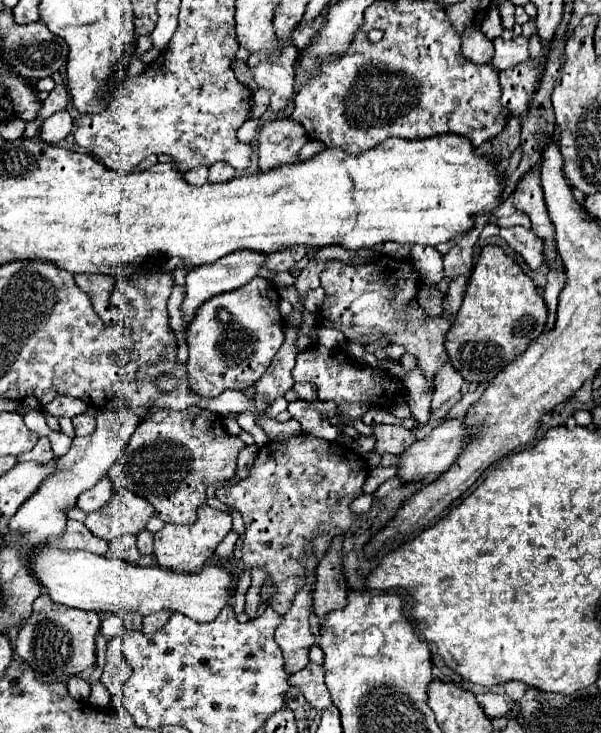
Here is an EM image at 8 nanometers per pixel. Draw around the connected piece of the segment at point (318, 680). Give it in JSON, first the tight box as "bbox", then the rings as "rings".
{"bbox":[288,662,332,710],"rings":[[[310,662],[300,672],[292,674],[288,680],[290,680],[292,686],[298,686],[304,692],[306,700],[316,710],[324,710],[324,708],[328,708],[328,704],[332,704],[330,692],[328,692],[328,688],[324,684],[324,668],[322,666]]]}

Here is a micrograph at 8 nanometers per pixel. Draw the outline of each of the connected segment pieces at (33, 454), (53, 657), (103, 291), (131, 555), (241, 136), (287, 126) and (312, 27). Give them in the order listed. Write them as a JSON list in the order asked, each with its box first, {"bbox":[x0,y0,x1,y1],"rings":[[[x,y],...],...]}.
[{"bbox":[18,436,54,462],"rings":[[[42,436],[30,452],[24,452],[24,454],[18,456],[18,462],[28,462],[28,460],[48,462],[48,460],[52,460],[52,458],[54,458],[54,454],[52,454],[52,448],[50,448],[50,440]]]},{"bbox":[14,594,100,678],"rings":[[[42,594],[34,602],[34,612],[30,620],[20,628],[14,650],[40,674],[54,678],[82,676],[86,668],[94,668],[96,664],[98,630],[100,630],[100,616],[96,612],[64,608],[62,604],[56,604],[48,600],[46,594]]]},{"bbox":[74,274,122,324],"rings":[[[76,274],[74,276],[76,286],[90,296],[90,302],[96,310],[96,314],[102,316],[106,324],[118,324],[122,320],[120,312],[110,304],[114,278],[112,276],[100,276],[100,274]]]},{"bbox":[106,536,140,562],"rings":[[[120,536],[116,540],[110,542],[110,550],[106,554],[108,558],[120,558],[124,562],[138,562],[140,560],[140,552],[136,548],[136,536]]]},{"bbox":[236,120,258,143],"rings":[[[247,120],[236,133],[238,140],[245,143],[253,141],[258,133],[258,120]]]},{"bbox":[258,118,308,172],"rings":[[[290,118],[266,122],[258,134],[258,166],[260,172],[284,164],[296,164],[300,148],[308,142],[304,126],[292,122]]]},{"bbox":[290,16,324,48],"rings":[[[318,16],[318,18],[312,20],[310,24],[298,24],[298,26],[292,30],[292,42],[290,42],[290,44],[294,44],[296,48],[304,48],[304,46],[310,42],[310,38],[318,32],[322,20],[324,20],[324,16]]]}]

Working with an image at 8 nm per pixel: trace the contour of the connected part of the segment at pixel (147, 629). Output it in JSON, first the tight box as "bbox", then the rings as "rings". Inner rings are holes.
{"bbox":[142,610,170,634],"rings":[[[168,610],[150,614],[150,616],[144,616],[144,628],[142,628],[142,632],[144,632],[144,634],[154,634],[154,632],[158,632],[168,620],[170,620],[170,612],[168,612]]]}

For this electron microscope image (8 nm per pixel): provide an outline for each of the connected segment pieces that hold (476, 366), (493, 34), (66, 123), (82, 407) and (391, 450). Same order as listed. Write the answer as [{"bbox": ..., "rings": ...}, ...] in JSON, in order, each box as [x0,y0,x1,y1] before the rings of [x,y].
[{"bbox":[444,246,546,382],"rings":[[[486,246],[472,270],[462,306],[446,334],[444,348],[450,364],[466,382],[490,382],[504,366],[520,356],[540,332],[544,332],[546,316],[546,304],[534,282],[500,246]]]},{"bbox":[482,8,504,40],"rings":[[[494,8],[494,10],[490,10],[488,18],[484,20],[482,32],[484,32],[486,38],[494,40],[494,38],[498,38],[498,36],[502,34],[502,30],[504,30],[504,28],[502,28],[502,20],[500,20],[500,14],[498,14],[498,8]]]},{"bbox":[38,110,72,144],"rings":[[[62,110],[62,112],[52,114],[50,118],[46,118],[40,124],[38,136],[42,140],[46,140],[48,144],[58,144],[70,134],[70,130],[72,130],[72,118],[70,118],[70,114],[66,110]]]},{"bbox":[46,396,86,418],"rings":[[[58,396],[52,404],[48,404],[46,412],[52,414],[52,416],[66,416],[66,418],[74,418],[78,414],[84,414],[86,412],[86,404],[82,400],[76,400],[76,398],[70,398],[70,396]]]},{"bbox":[374,424,416,456],"rings":[[[376,424],[374,426],[376,436],[376,452],[382,454],[396,454],[400,456],[410,444],[416,442],[416,436],[412,430],[404,426],[388,426],[388,424]]]}]

